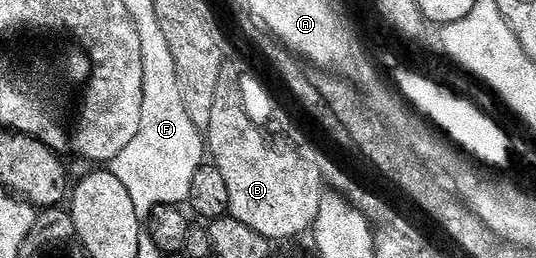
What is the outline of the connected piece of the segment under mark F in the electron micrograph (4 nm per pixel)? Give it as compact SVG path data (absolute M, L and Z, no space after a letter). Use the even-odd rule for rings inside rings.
M163 45L147 47L147 57L141 55L141 123L129 147L125 147L125 151L121 151L121 155L117 155L109 165L111 173L129 191L129 198L139 215L151 214L158 205L179 207L190 202L193 175L197 175L197 171L205 164L205 137L193 119L189 119L185 103L181 103L173 51Z

